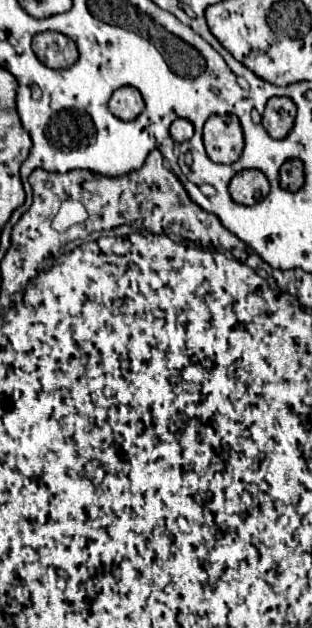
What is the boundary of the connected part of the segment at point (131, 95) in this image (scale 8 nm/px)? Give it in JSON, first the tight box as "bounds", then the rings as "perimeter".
{"bounds":[109,86,145,120],"perimeter":[[[123,86],[115,90],[109,100],[109,110],[113,112],[113,116],[121,120],[135,120],[143,112],[143,108],[145,108],[145,102],[139,90],[131,86]]]}

